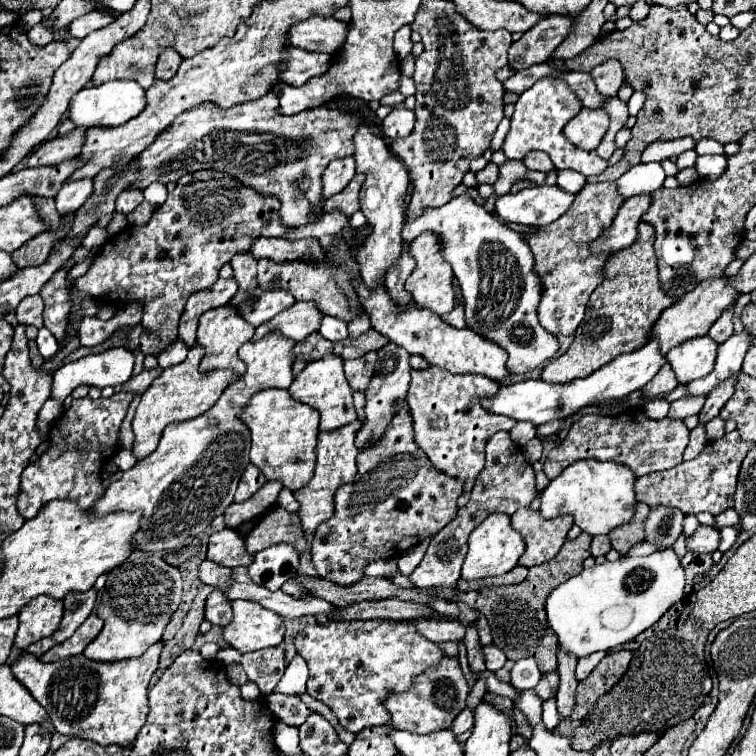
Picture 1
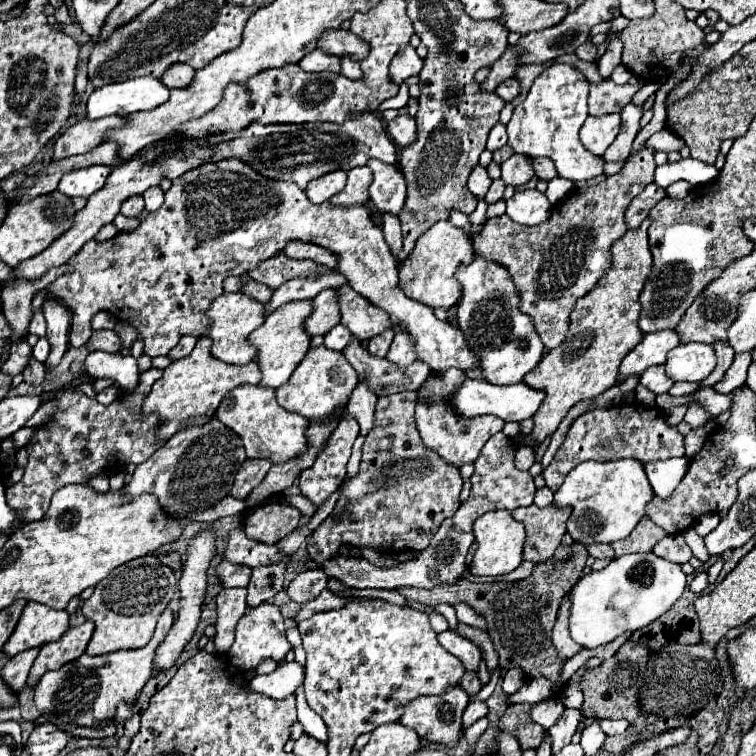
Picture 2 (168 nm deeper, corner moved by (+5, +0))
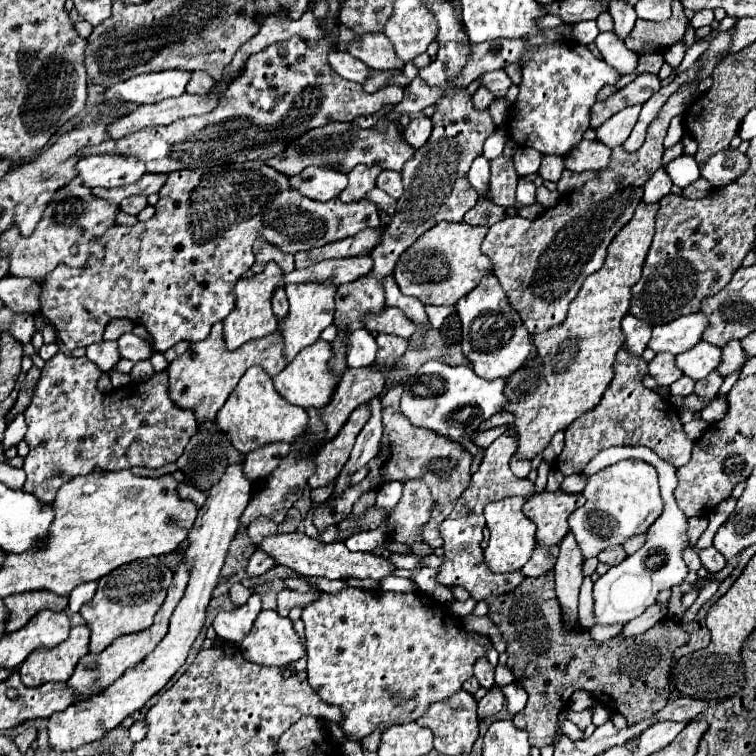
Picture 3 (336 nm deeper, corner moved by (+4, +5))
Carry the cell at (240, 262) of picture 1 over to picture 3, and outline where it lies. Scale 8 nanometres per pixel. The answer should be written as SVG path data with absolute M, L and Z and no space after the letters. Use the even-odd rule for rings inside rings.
M279 288L273 296L273 312L279 320L287 318L287 312L289 312L289 302L287 302L287 296L285 296L285 290Z

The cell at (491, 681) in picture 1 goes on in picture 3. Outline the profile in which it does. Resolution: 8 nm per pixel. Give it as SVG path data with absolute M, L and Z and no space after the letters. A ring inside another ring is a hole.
M567 712L559 714L559 720L563 722L563 732L565 732L567 738L571 738L571 740L583 740L583 730L579 730L573 722L567 720Z

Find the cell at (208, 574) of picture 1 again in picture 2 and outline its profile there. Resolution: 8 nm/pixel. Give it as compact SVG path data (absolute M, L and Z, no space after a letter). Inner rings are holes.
M220 563L216 567L216 577L222 587L246 587L250 581L250 567L242 567L236 563Z

